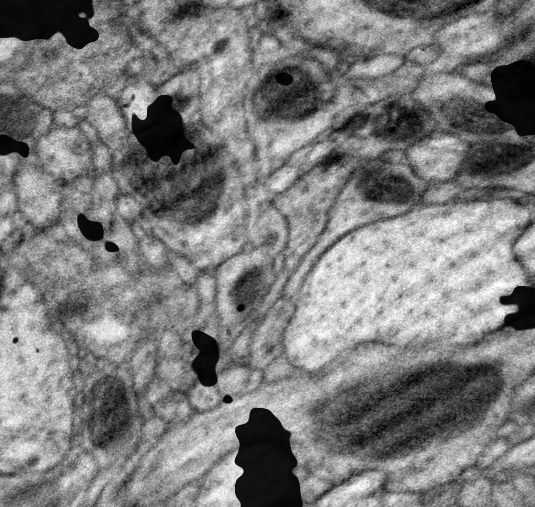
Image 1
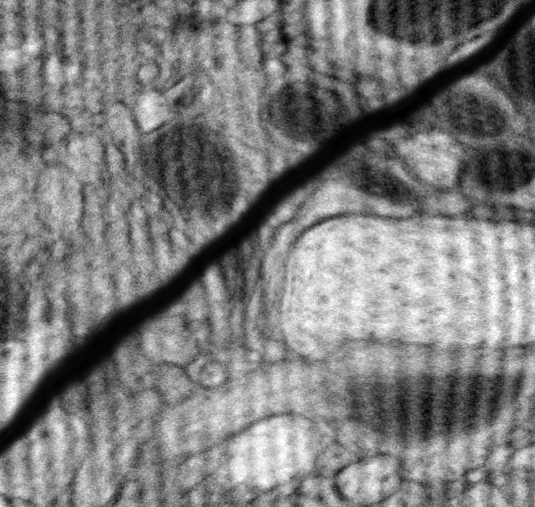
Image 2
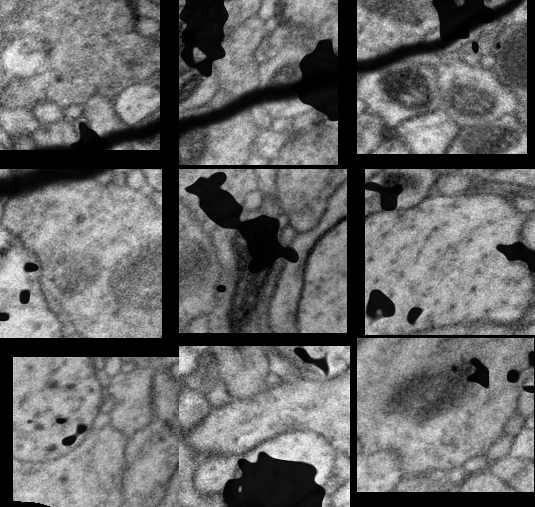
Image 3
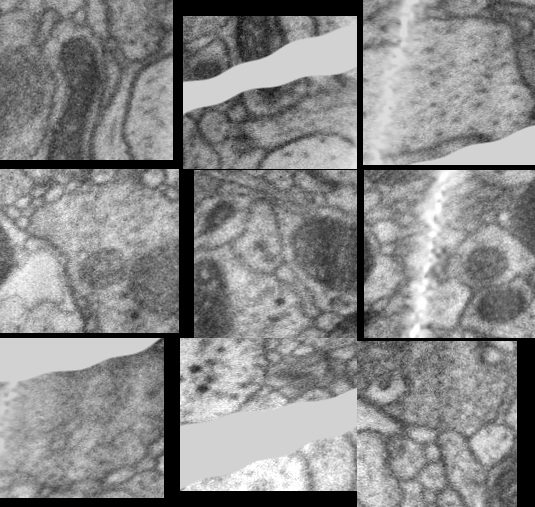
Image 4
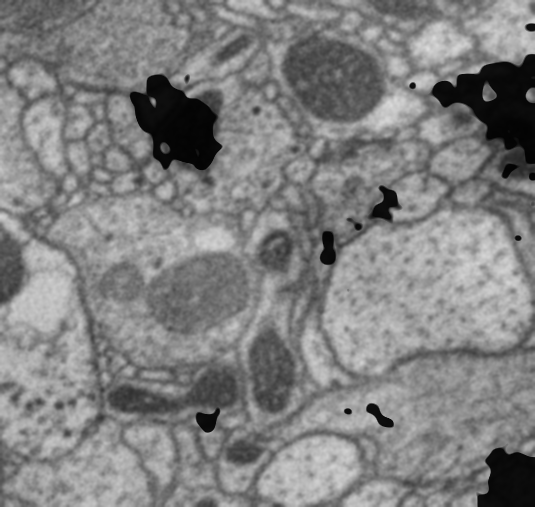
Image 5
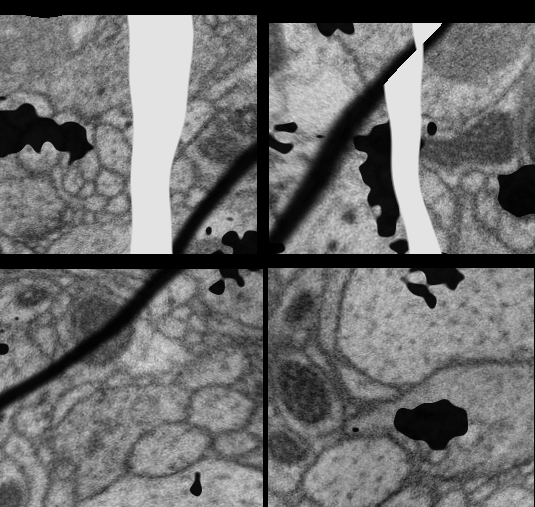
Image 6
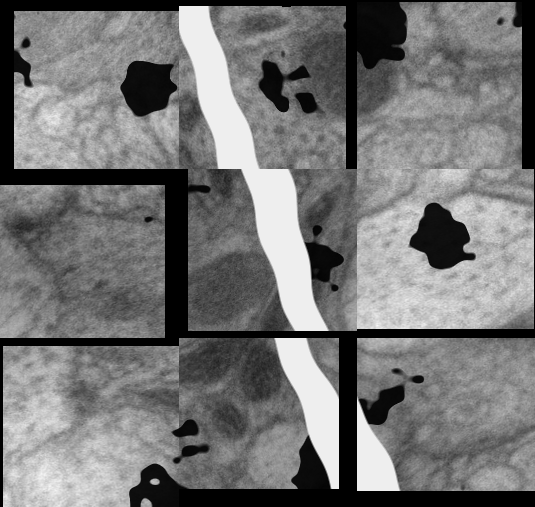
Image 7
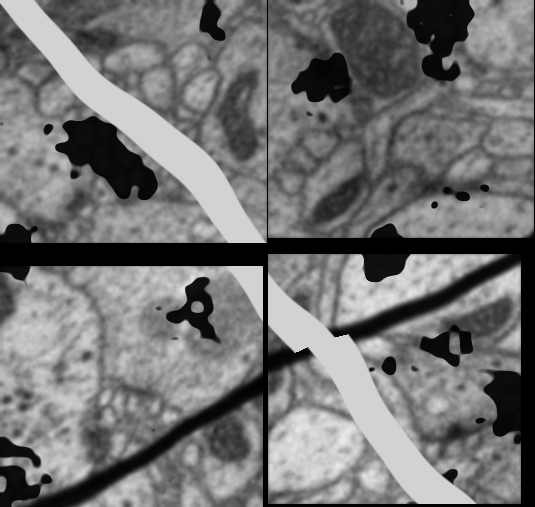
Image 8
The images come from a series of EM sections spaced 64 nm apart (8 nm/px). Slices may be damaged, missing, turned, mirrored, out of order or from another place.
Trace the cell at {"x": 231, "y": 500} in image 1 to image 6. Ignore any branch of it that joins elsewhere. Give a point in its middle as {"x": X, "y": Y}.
{"x": 362, "y": 472}

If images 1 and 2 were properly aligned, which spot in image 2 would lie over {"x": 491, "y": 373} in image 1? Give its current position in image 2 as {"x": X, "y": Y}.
{"x": 511, "y": 384}

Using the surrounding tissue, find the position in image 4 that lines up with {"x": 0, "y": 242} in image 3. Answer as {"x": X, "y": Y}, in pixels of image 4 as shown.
{"x": 17, "y": 249}

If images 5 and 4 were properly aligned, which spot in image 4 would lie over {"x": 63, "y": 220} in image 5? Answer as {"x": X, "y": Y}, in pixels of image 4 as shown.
{"x": 52, "y": 208}

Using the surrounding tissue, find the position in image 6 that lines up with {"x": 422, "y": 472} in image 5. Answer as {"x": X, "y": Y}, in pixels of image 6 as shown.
{"x": 458, "y": 469}

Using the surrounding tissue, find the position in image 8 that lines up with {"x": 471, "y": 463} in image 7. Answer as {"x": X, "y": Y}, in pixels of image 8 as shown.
{"x": 441, "y": 453}

